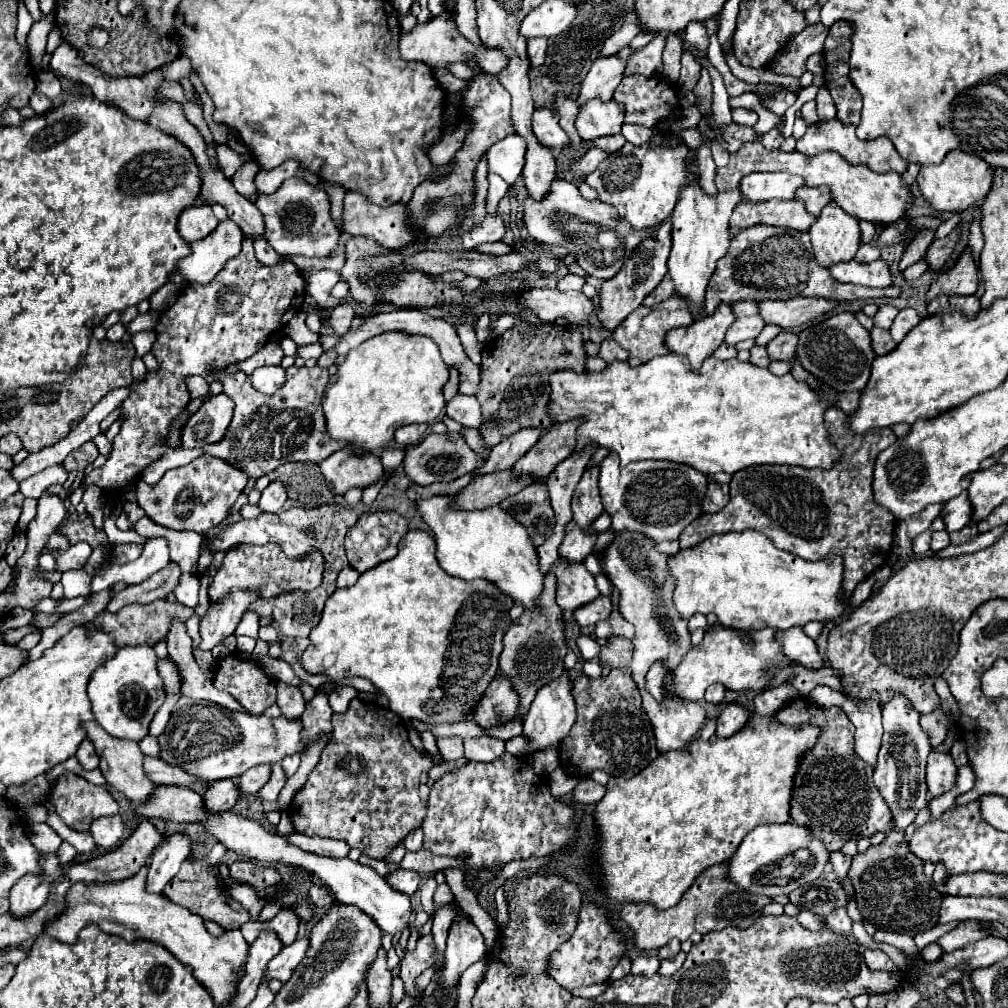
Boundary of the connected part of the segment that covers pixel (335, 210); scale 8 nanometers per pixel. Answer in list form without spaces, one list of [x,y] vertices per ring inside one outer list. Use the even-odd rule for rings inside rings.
[[[320,184],[326,194],[330,196],[330,204],[332,204],[332,220],[338,228],[338,232],[342,234],[342,200],[344,200],[344,190],[340,186],[332,186],[332,184]]]

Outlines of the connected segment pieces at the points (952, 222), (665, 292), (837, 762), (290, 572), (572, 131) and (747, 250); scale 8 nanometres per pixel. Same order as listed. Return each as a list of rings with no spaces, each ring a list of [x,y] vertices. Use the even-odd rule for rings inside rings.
[[[961,212],[955,213],[951,218],[942,222],[935,232],[935,239],[946,237],[957,226],[961,218]]]
[[[666,274],[664,276],[664,280],[660,282],[660,286],[644,300],[644,306],[648,306],[648,308],[654,308],[654,306],[658,306],[662,300],[666,300],[666,298],[670,298],[674,294],[674,284],[672,284],[672,278]]]
[[[802,696],[778,712],[778,720],[788,726],[812,724],[822,728],[818,744],[810,750],[796,774],[796,786],[790,802],[790,820],[816,830],[830,852],[840,850],[848,840],[860,840],[876,832],[892,830],[892,812],[872,782],[872,766],[854,752],[854,724],[840,708],[820,708]]]
[[[278,544],[234,546],[232,550],[228,550],[222,568],[218,568],[218,572],[214,574],[208,596],[212,602],[216,602],[224,598],[224,594],[228,594],[228,590],[232,590],[234,586],[260,588],[262,600],[270,600],[292,590],[314,590],[320,584],[322,570],[324,570],[324,558],[320,558],[320,554],[312,554],[312,558],[304,560],[290,560],[286,558],[286,554]]]
[[[558,98],[556,102],[556,110],[560,114],[560,126],[564,128],[564,132],[568,134],[570,138],[570,148],[574,150],[580,150],[582,148],[582,138],[578,136],[576,128],[574,128],[574,120],[576,120],[576,114],[578,114],[578,106],[572,98]]]
[[[766,224],[750,226],[732,238],[730,250],[716,264],[716,272],[706,288],[706,314],[714,314],[720,304],[740,300],[774,300],[774,298],[744,298],[744,296],[822,296],[832,300],[870,300],[870,298],[896,298],[900,288],[864,288],[854,284],[840,284],[824,270],[812,252],[808,232],[792,228],[774,228]]]

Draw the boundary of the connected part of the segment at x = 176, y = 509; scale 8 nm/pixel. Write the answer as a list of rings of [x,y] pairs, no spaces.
[[[204,454],[196,458],[196,462],[168,470],[156,486],[148,486],[142,480],[136,482],[136,502],[140,508],[144,508],[146,516],[160,526],[206,534],[230,514],[230,508],[234,506],[236,498],[246,488],[246,484],[248,474],[244,470],[234,468],[232,464],[220,458]]]

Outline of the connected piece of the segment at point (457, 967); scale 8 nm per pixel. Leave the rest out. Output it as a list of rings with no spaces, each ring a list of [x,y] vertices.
[[[460,912],[450,928],[446,954],[444,954],[446,962],[438,976],[438,982],[444,988],[444,994],[450,992],[450,988],[456,984],[460,974],[470,964],[480,960],[484,952],[486,952],[486,944],[480,930],[474,926],[472,918],[466,912]]]

